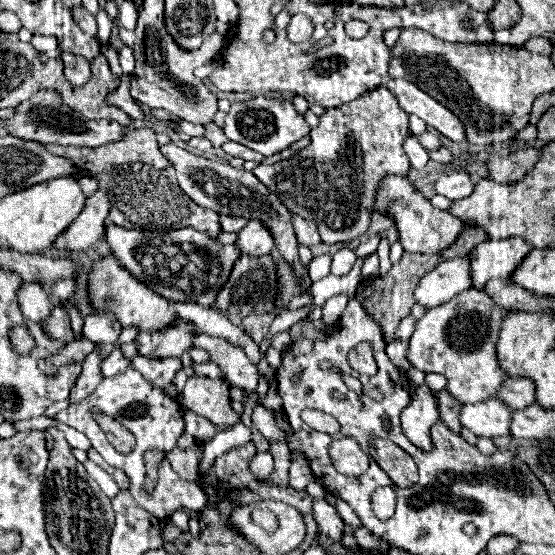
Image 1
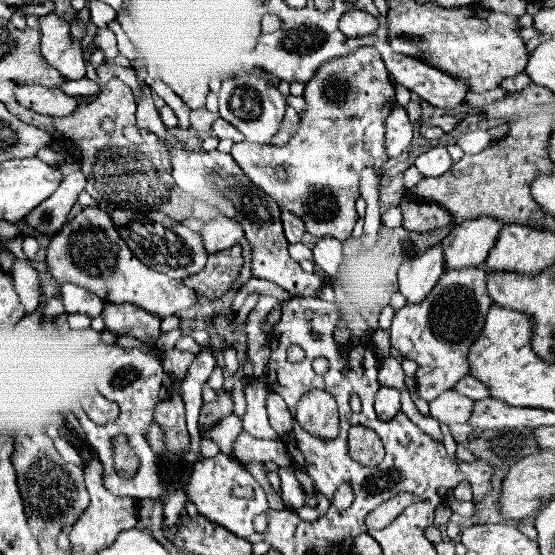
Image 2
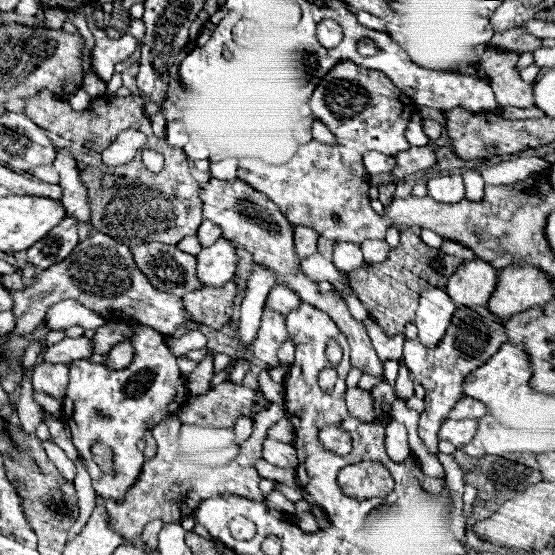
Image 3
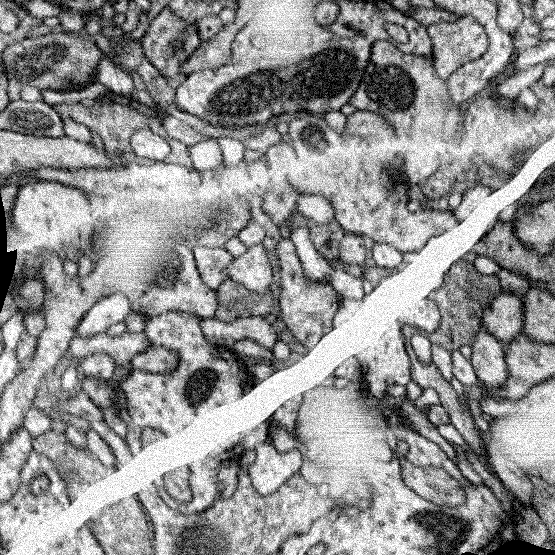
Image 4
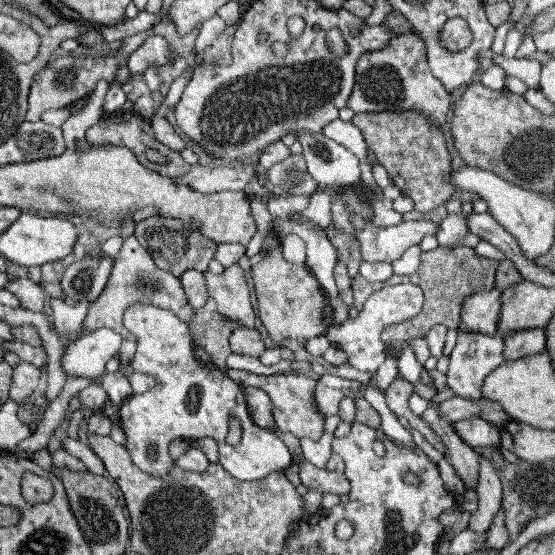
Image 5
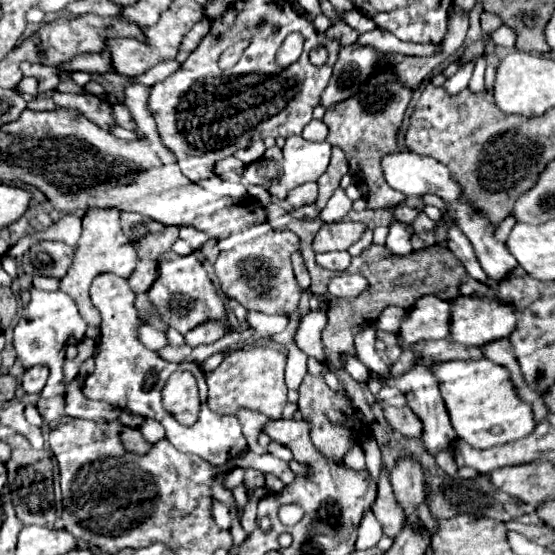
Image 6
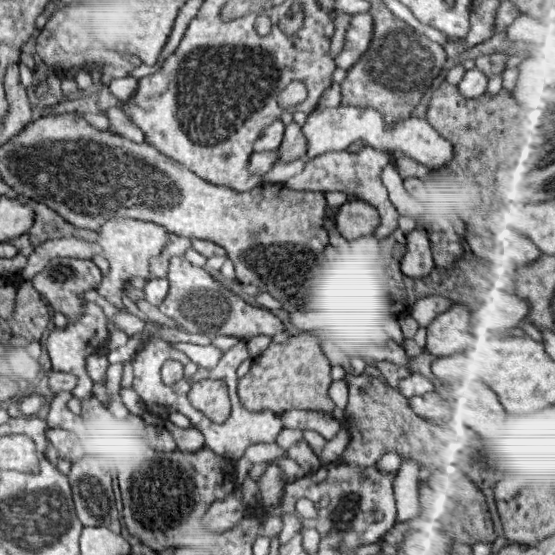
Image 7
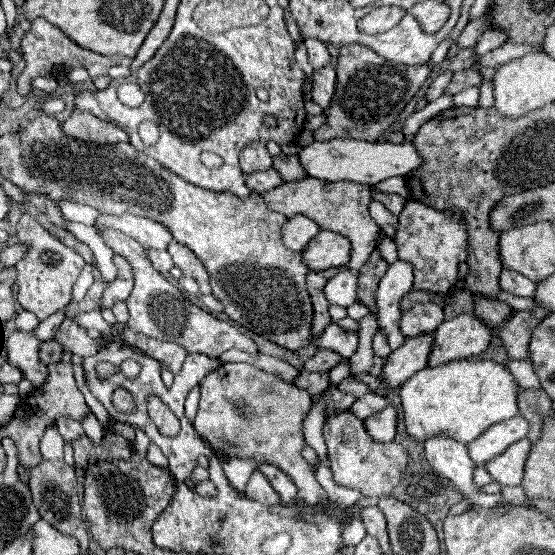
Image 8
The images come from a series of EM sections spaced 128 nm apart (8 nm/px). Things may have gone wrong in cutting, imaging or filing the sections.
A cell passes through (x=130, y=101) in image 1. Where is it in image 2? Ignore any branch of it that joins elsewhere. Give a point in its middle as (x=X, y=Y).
(x=125, y=176)

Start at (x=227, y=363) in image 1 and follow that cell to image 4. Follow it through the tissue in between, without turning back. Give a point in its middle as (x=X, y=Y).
(x=158, y=275)

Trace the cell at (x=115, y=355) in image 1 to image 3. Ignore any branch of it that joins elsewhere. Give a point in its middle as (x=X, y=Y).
(x=71, y=349)

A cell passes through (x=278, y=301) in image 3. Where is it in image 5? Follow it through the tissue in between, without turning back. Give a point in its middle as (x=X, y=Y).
(x=341, y=315)

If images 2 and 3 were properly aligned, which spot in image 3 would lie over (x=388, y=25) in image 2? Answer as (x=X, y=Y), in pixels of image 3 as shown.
(x=397, y=54)

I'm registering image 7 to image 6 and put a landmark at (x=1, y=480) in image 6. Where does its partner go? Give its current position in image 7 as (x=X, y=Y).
(x=63, y=481)

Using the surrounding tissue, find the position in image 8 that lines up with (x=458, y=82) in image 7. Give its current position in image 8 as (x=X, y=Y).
(x=439, y=97)

